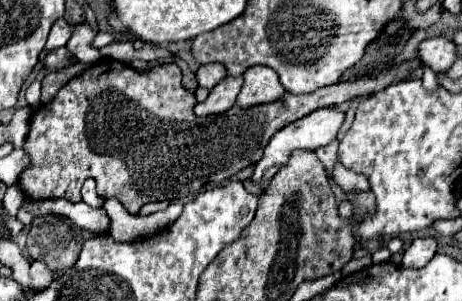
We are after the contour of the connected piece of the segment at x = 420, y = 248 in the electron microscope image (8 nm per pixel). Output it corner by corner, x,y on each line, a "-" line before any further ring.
417,238
413,244
403,252
401,266
405,268
423,268
437,252
435,238

